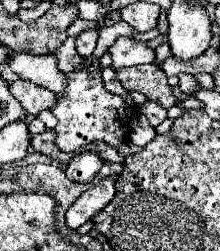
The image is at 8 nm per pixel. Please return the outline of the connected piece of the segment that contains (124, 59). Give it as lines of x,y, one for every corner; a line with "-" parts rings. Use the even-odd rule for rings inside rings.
121,37
108,49
112,57
111,67
133,67
155,61
155,49
147,47
145,41
137,41
135,37

